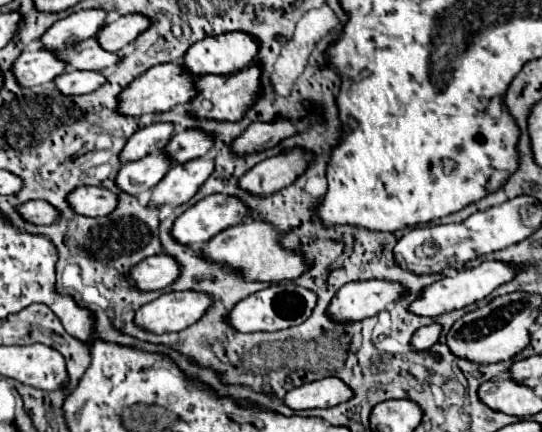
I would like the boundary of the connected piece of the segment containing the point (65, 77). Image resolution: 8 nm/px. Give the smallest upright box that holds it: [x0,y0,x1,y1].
[55,69,107,95]

